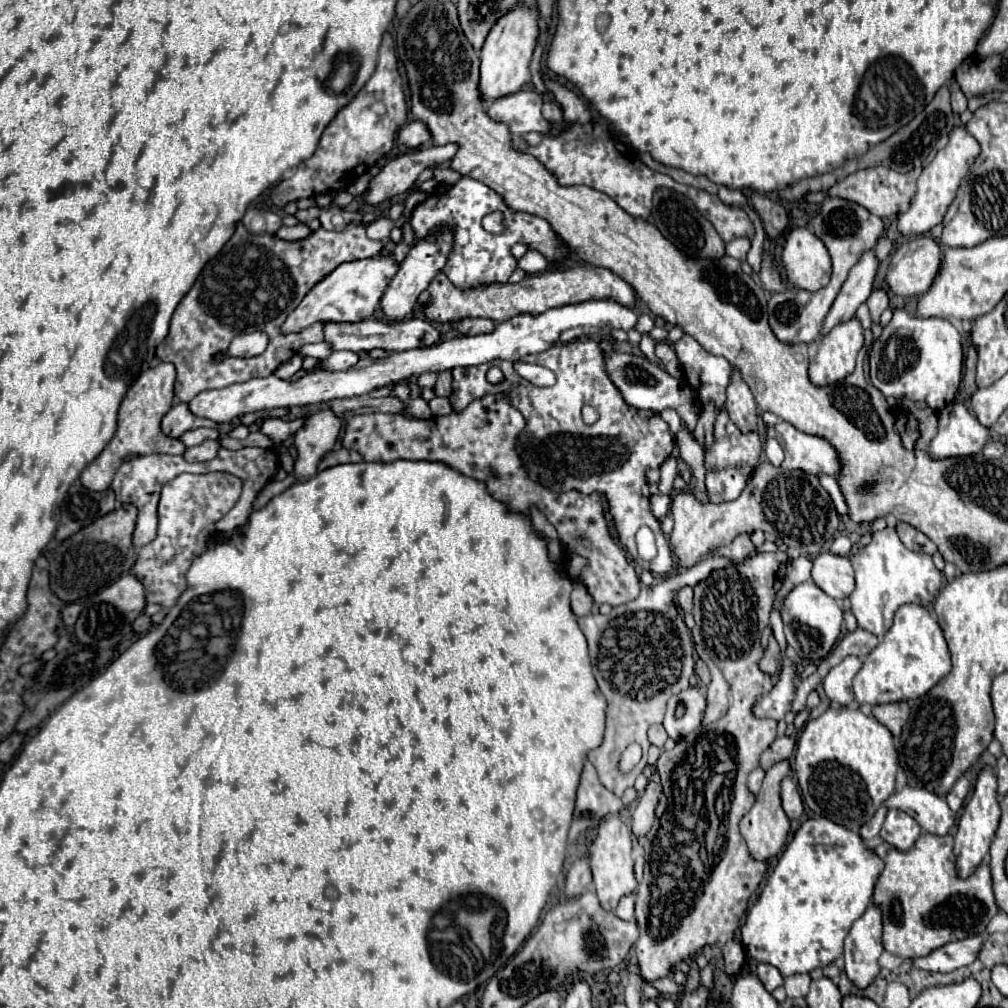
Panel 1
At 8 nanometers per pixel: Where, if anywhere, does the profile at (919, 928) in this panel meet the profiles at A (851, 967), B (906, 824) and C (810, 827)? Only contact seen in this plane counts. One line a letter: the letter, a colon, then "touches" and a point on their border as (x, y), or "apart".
A: touches (881, 924)
B: touches (899, 848)
C: touches (879, 874)

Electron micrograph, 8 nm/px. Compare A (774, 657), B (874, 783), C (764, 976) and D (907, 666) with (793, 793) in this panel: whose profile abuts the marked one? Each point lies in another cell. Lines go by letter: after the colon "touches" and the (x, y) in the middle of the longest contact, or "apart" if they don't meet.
A: apart
B: touches (800, 792)
C: apart
D: apart

